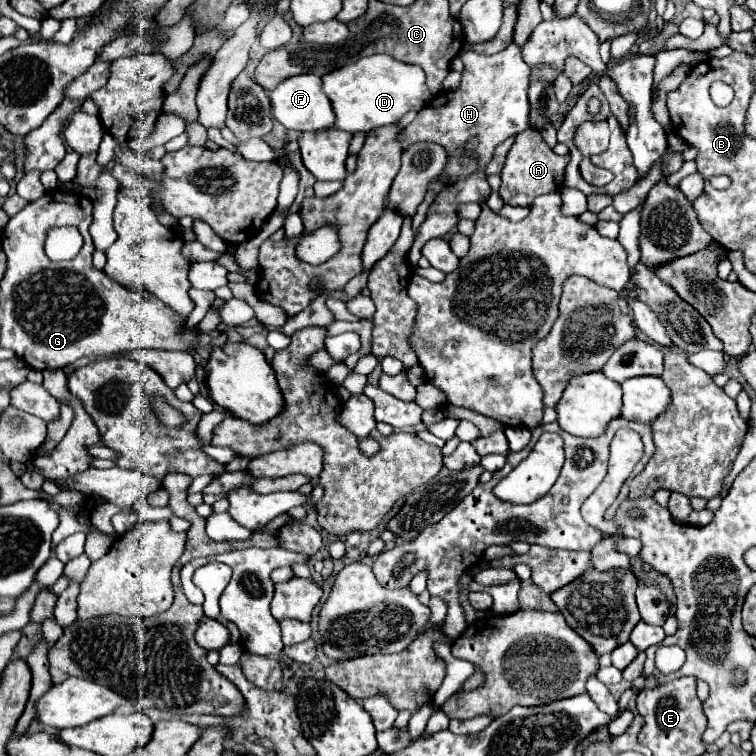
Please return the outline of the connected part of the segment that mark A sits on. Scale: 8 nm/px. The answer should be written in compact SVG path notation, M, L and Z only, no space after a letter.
M527 129L515 137L513 147L507 153L507 161L501 173L501 187L499 195L503 203L507 205L519 205L519 207L529 207L537 195L551 193L563 183L563 171L565 165L569 163L569 155L559 157L551 151L551 147L543 141L541 133Z

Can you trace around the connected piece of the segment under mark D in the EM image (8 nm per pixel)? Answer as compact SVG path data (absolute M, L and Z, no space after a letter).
M389 55L363 57L351 65L345 65L323 77L323 91L329 97L337 121L333 129L357 133L371 131L397 123L405 113L419 111L431 101L431 93L425 85L425 75L421 67L407 65L391 59Z

